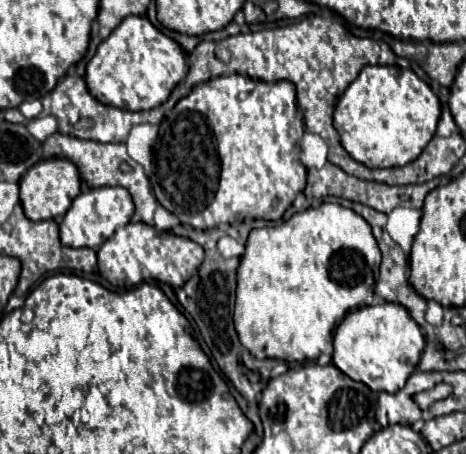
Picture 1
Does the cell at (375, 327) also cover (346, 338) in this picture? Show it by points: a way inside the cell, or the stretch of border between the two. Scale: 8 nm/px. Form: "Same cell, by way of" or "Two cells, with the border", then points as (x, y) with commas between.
Same cell, by way of (358, 327)

